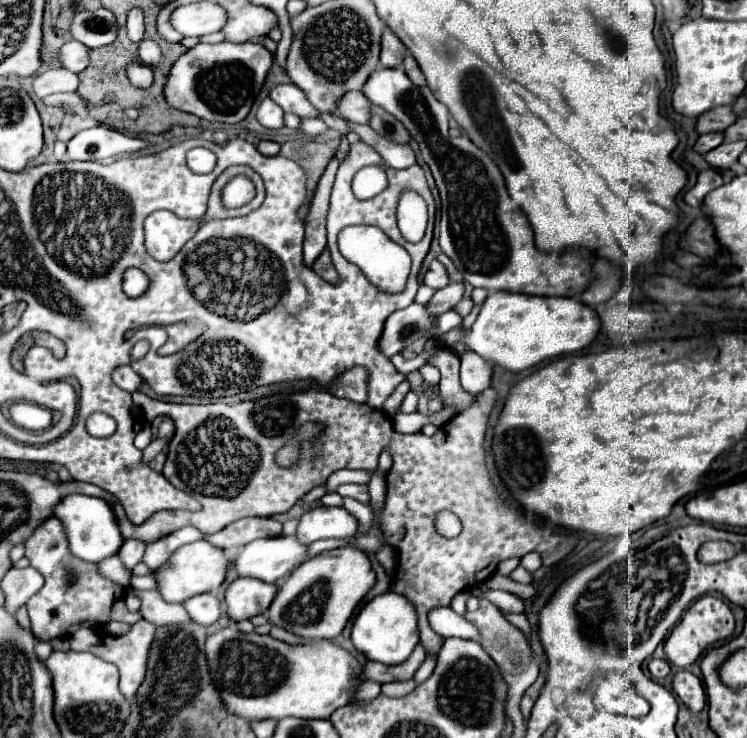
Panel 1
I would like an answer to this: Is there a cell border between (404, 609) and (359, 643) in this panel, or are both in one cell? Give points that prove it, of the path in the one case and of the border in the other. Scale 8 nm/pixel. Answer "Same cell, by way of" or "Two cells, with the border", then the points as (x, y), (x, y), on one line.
Same cell, by way of (400, 612), (380, 636)

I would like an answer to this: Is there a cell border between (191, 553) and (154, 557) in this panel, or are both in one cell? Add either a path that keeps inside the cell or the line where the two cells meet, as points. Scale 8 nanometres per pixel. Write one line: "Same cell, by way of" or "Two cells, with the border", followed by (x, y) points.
Two cells, with the border (155, 572), (170, 562), (170, 558), (173, 557), (175, 551), (179, 550), (182, 546), (206, 539)

